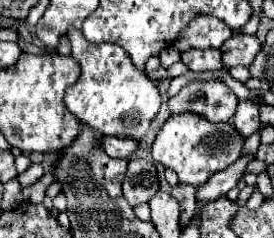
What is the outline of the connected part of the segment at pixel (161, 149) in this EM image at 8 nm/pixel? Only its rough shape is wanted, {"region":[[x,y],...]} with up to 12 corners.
{"region":[[171,114],[153,160],[203,186],[245,138],[231,122]]}

